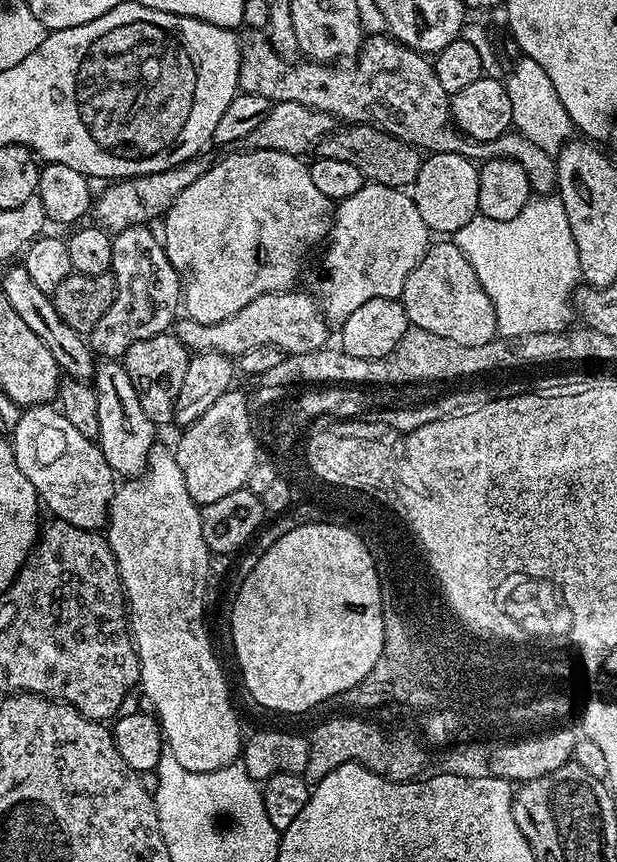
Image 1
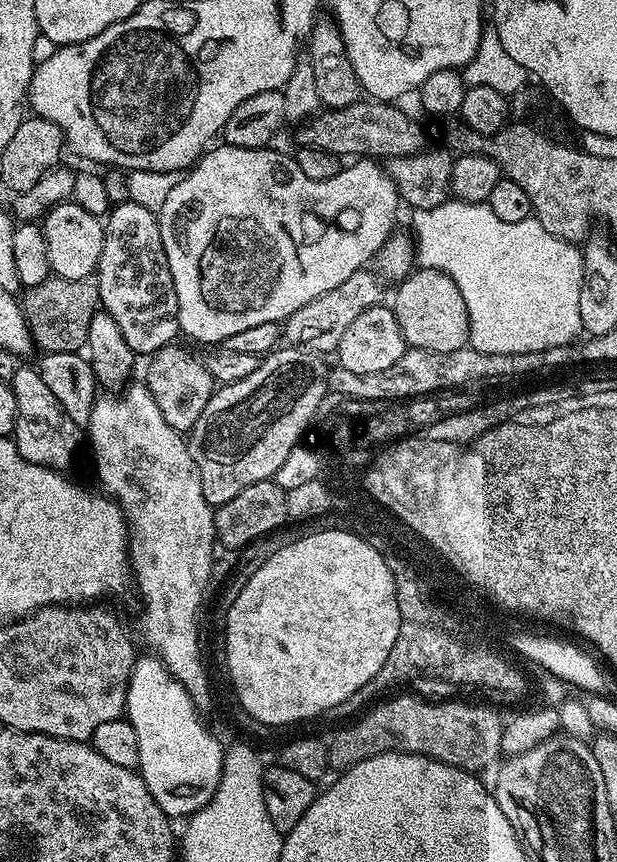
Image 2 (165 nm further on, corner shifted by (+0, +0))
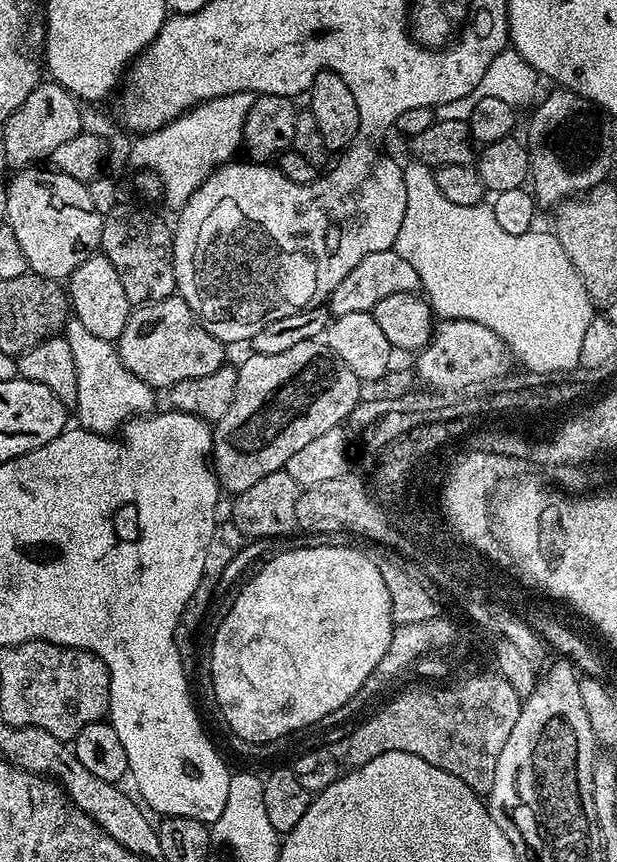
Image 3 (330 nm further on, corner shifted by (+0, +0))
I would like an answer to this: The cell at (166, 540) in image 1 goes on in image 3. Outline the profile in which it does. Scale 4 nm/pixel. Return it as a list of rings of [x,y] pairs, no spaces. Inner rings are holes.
[[[74,318],[65,324],[62,334],[70,344],[74,370],[78,370],[78,398],[74,405],[74,416],[80,419],[77,420],[79,427],[96,432],[99,436],[116,434],[129,420],[151,413],[157,407],[157,393],[146,382],[142,382],[142,378],[126,370],[113,341],[90,334],[90,330],[86,330],[86,326]]]

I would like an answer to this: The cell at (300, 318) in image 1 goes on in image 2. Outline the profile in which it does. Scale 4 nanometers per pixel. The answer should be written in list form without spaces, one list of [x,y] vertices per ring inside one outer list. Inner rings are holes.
[[[361,270],[350,274],[350,278],[342,282],[342,286],[334,286],[334,290],[322,294],[322,298],[314,298],[314,302],[306,302],[302,310],[294,310],[294,314],[290,314],[288,319],[283,321],[283,339],[289,345],[306,348],[309,352],[335,353],[336,347],[342,342],[342,334],[346,334],[350,322],[354,322],[354,318],[358,318],[362,310],[372,308],[385,299],[383,297],[385,285],[381,277],[375,271],[374,273],[368,271]]]

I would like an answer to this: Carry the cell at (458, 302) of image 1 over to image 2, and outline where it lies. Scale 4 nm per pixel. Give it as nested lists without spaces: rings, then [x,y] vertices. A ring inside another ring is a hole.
[[[417,267],[395,285],[396,301],[390,304],[398,318],[402,338],[408,348],[431,352],[449,352],[468,344],[468,311],[462,302],[462,290],[444,272],[433,268]]]

